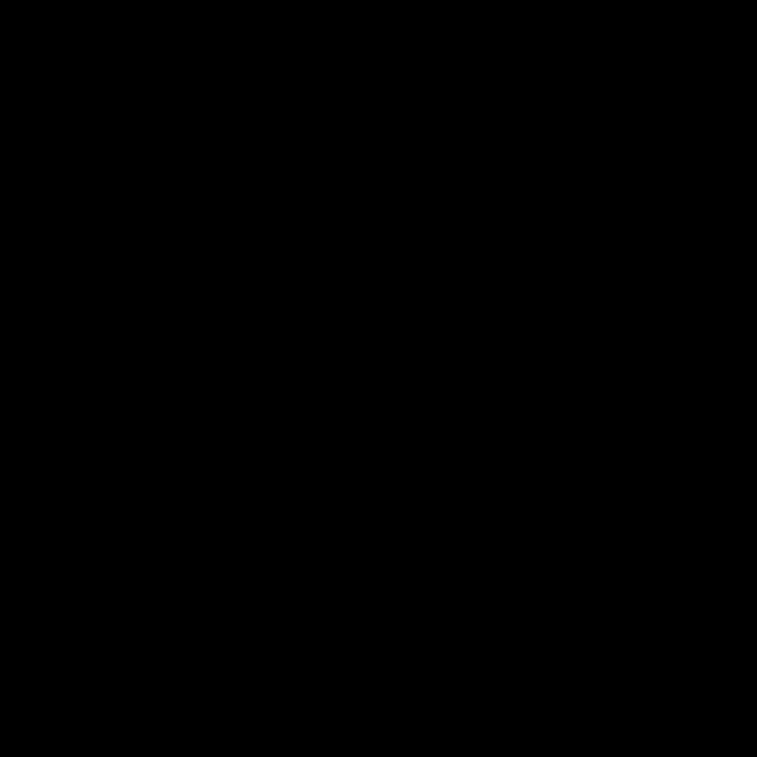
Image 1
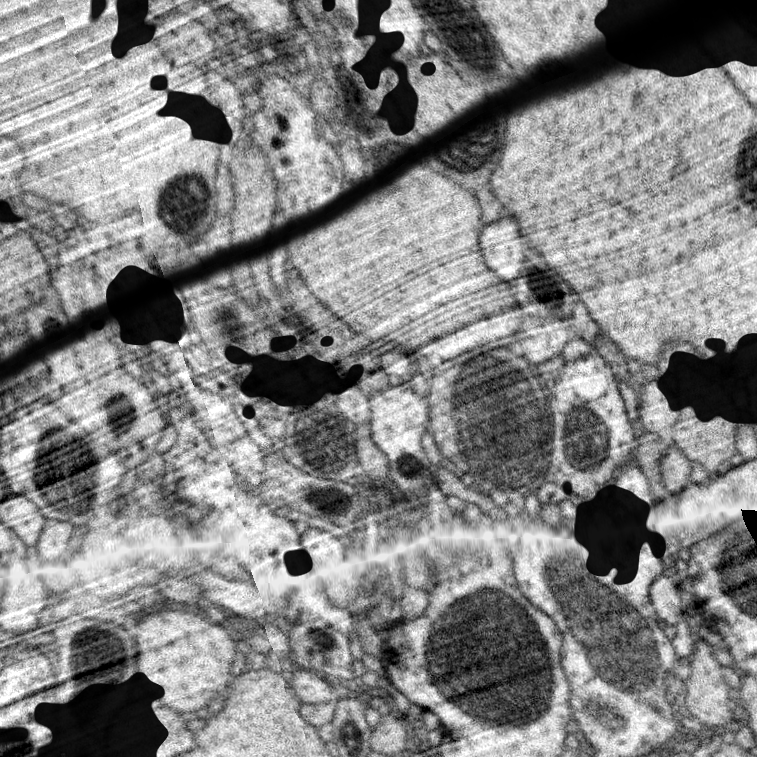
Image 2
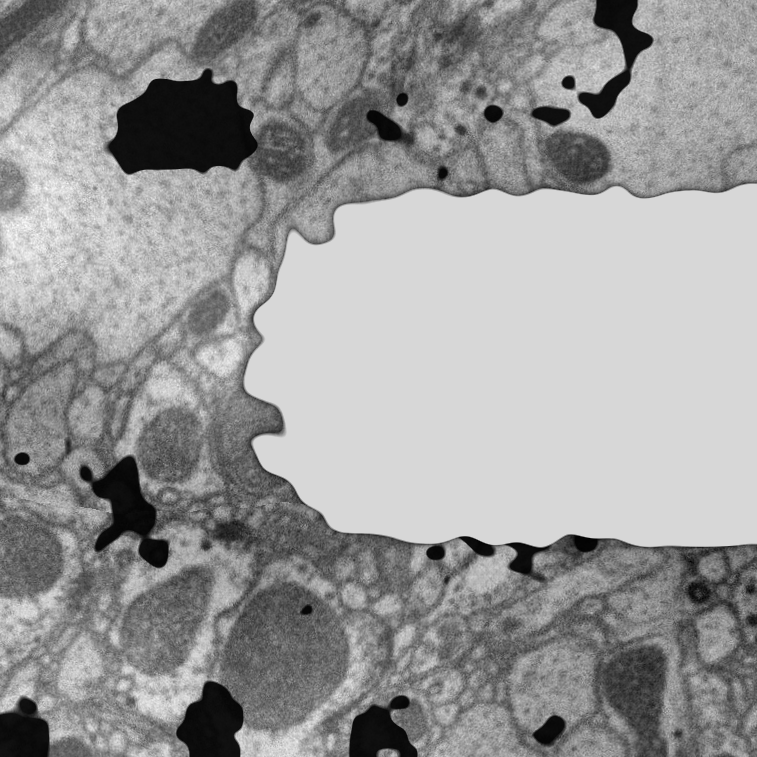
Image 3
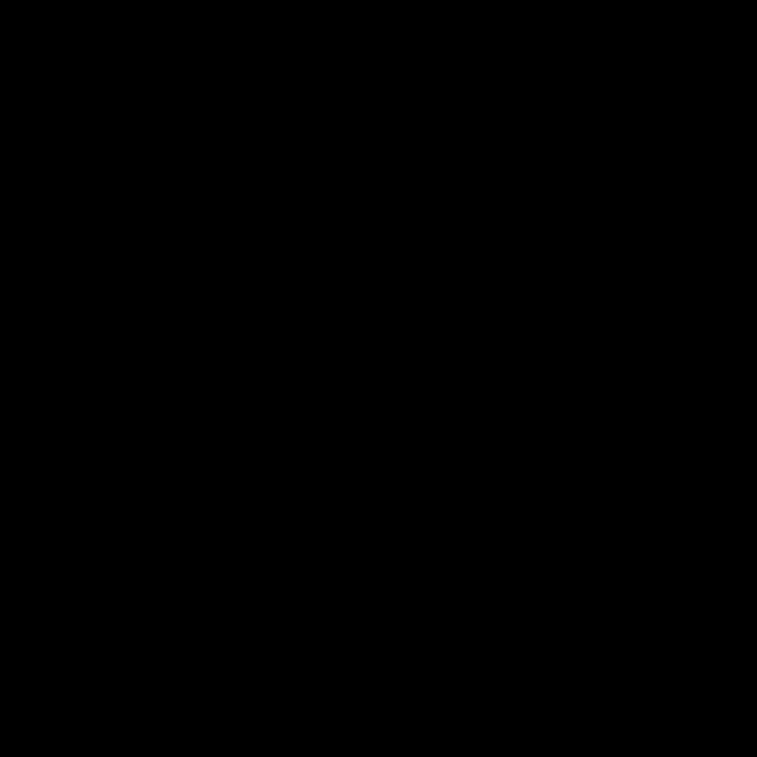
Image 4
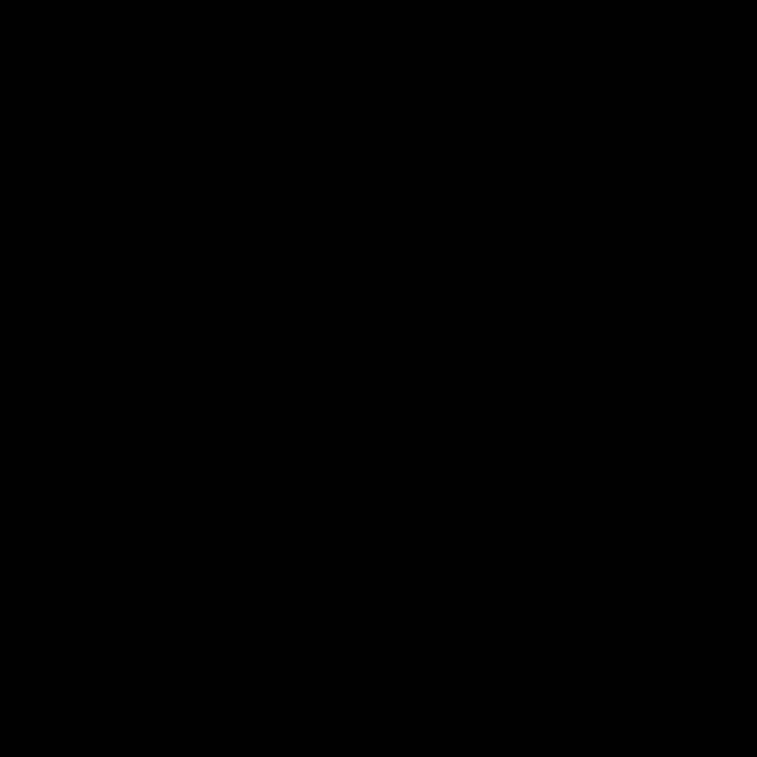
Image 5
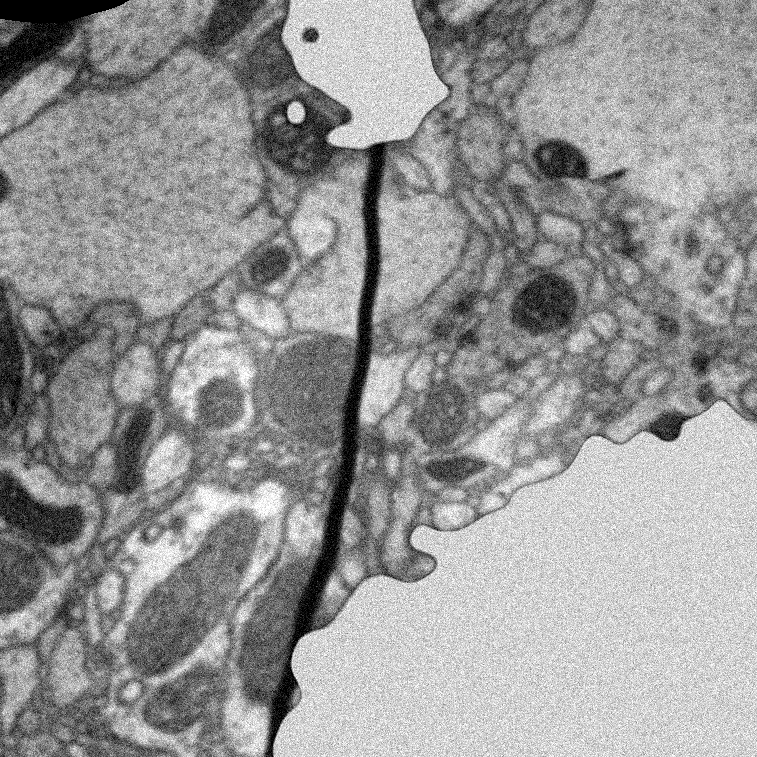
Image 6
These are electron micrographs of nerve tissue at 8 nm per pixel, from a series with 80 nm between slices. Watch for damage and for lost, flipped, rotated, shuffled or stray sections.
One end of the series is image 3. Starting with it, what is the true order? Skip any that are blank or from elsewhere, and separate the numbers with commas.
3, 2, 6

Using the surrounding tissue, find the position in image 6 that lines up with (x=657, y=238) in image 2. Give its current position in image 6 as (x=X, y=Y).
(x=93, y=230)

